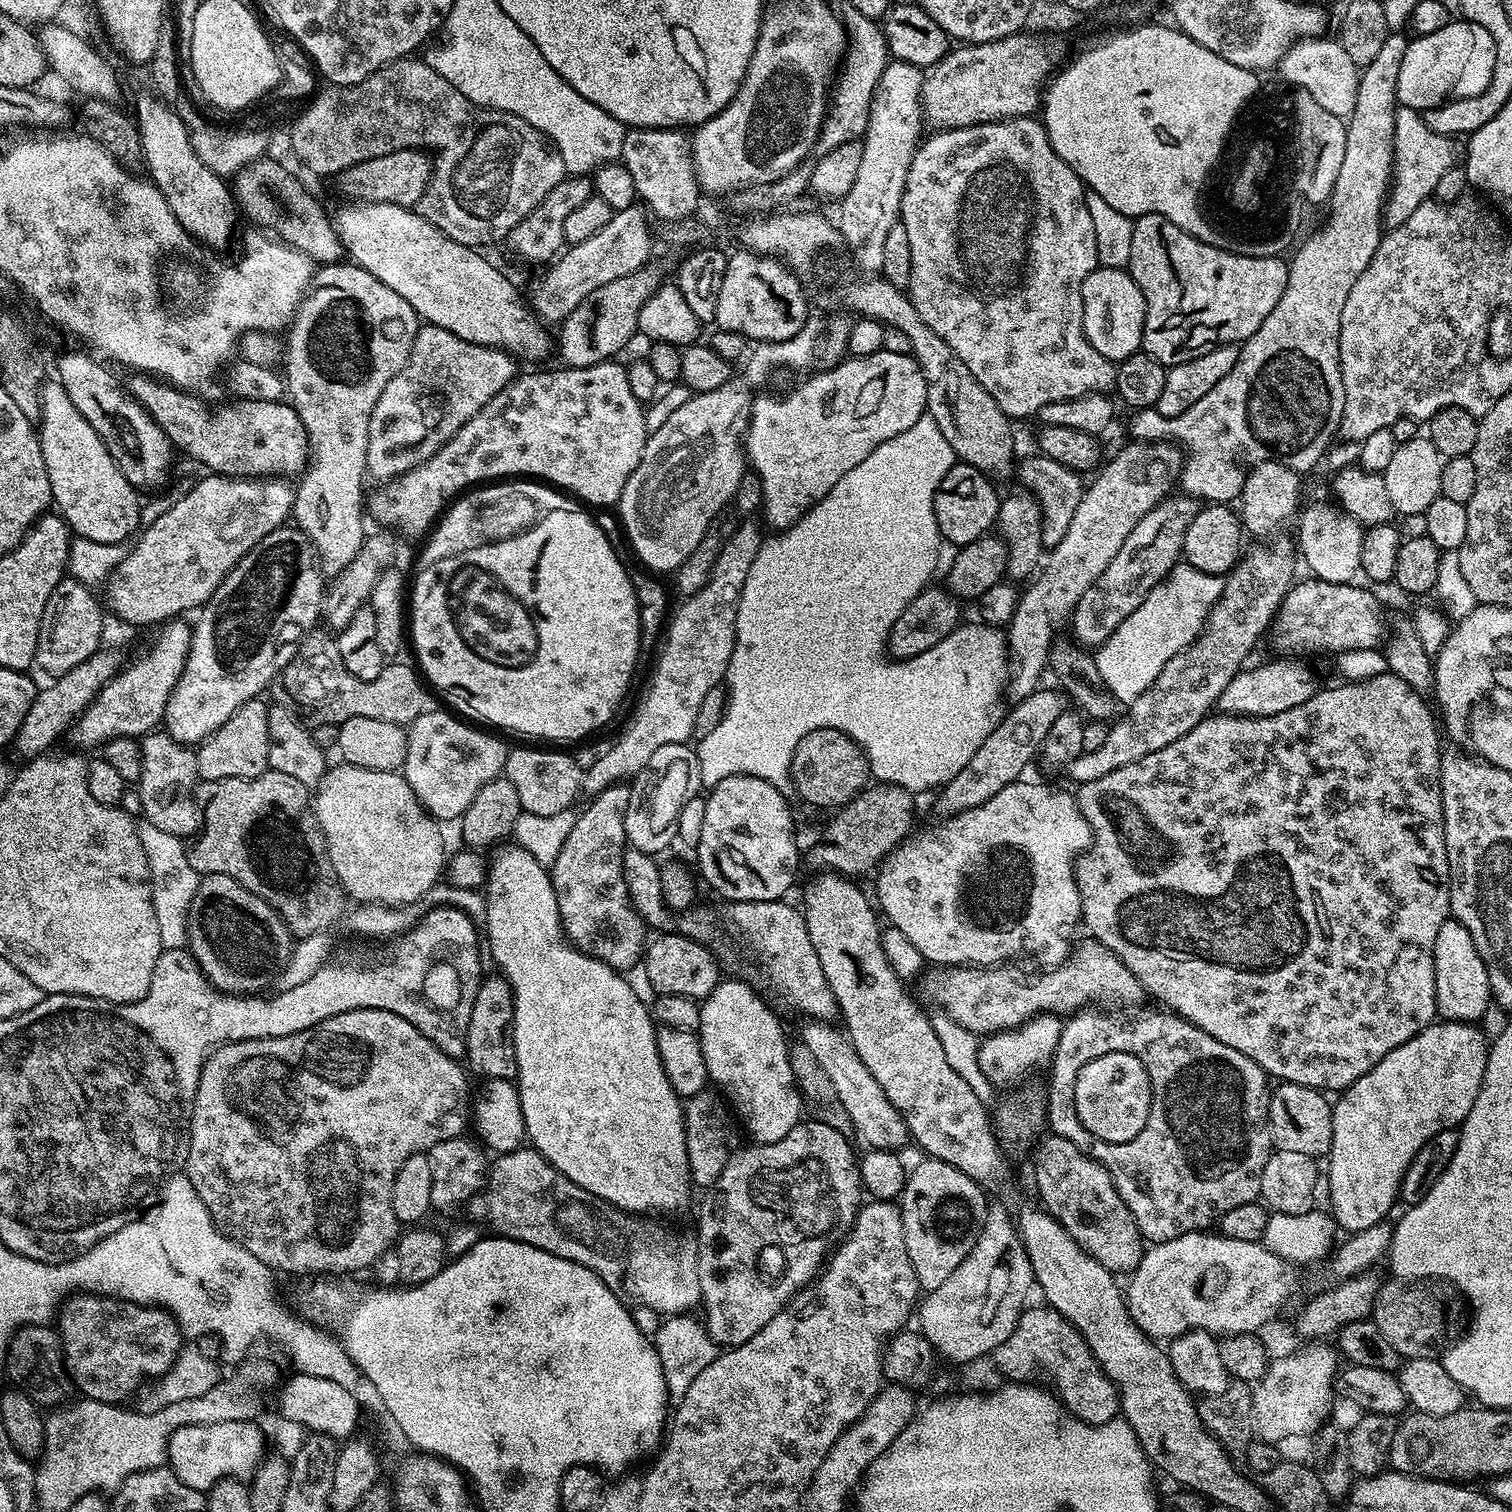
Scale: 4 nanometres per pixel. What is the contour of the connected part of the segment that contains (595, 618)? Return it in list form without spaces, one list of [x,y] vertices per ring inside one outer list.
[[[572,506],[559,510],[552,515],[548,522],[541,524],[541,529],[534,534],[523,535],[518,534],[515,539],[507,540],[496,548],[491,546],[481,547],[479,551],[467,551],[466,553],[455,554],[450,558],[445,558],[438,567],[429,569],[429,573],[424,579],[421,579],[420,596],[411,597],[410,600],[410,648],[416,651],[416,656],[420,659],[418,663],[419,671],[422,673],[423,679],[427,681],[433,689],[437,688],[440,692],[445,692],[448,696],[453,696],[456,700],[461,700],[474,715],[477,721],[483,722],[485,725],[497,724],[500,728],[509,728],[512,732],[521,732],[524,736],[541,736],[541,741],[552,742],[548,740],[580,740],[583,736],[588,736],[591,732],[599,730],[603,724],[608,724],[612,720],[612,715],[620,708],[620,703],[624,700],[624,695],[628,692],[628,687],[632,684],[632,676],[637,675],[636,664],[642,659],[640,655],[640,619],[638,618],[639,602],[636,601],[636,587],[632,584],[632,578],[629,569],[624,569],[624,564],[620,561],[621,553],[608,541],[606,534],[602,534],[602,530],[597,526],[595,519],[591,515],[587,516],[584,512],[575,512]]]

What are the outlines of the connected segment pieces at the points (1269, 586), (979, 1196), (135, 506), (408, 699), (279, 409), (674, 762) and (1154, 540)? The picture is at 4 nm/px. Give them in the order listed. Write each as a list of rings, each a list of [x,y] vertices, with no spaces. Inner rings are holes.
[[[1252,548],[1243,553],[1236,561],[1235,568],[1227,575],[1224,582],[1224,589],[1218,598],[1216,605],[1210,610],[1208,621],[1204,623],[1204,630],[1189,648],[1183,648],[1178,654],[1167,657],[1162,666],[1162,674],[1154,678],[1154,682],[1138,699],[1127,705],[1128,713],[1121,715],[1109,727],[1106,734],[1106,742],[1099,750],[1084,752],[1074,762],[1066,765],[1066,772],[1077,785],[1086,782],[1094,782],[1110,770],[1118,770],[1130,762],[1138,762],[1146,758],[1146,754],[1154,754],[1154,750],[1162,750],[1162,746],[1170,746],[1182,734],[1194,730],[1198,722],[1202,722],[1205,716],[1215,707],[1216,700],[1230,686],[1230,678],[1234,678],[1245,667],[1248,655],[1252,647],[1260,640],[1260,635],[1267,633],[1276,618],[1276,611],[1284,601],[1284,595],[1294,583],[1292,571],[1298,564],[1297,557],[1288,548]]]
[[[931,1158],[924,1161],[916,1169],[907,1173],[904,1182],[904,1191],[898,1197],[898,1207],[902,1218],[902,1230],[906,1238],[906,1254],[914,1266],[916,1281],[920,1283],[925,1293],[938,1290],[954,1270],[970,1254],[979,1232],[983,1229],[987,1218],[990,1202],[984,1198],[985,1189],[976,1181],[970,1179],[961,1170],[956,1169],[946,1162]]]
[[[52,378],[40,390],[40,418],[38,435],[42,446],[42,458],[46,462],[46,474],[50,478],[52,504],[76,536],[90,538],[90,542],[106,542],[123,545],[124,539],[141,527],[138,489],[122,474],[122,470],[110,458],[110,450],[98,438],[94,426],[70,402],[70,394]]]
[[[313,630],[304,637],[296,657],[280,669],[270,685],[271,699],[291,716],[308,726],[340,725],[350,718],[379,718],[381,722],[407,726],[429,707],[429,689],[413,665],[412,669],[408,664],[388,662],[378,678],[359,680],[346,670],[346,662],[342,662],[342,654],[338,654],[335,639],[331,635],[328,637],[327,631],[320,631]]]
[[[132,374],[126,380],[126,391],[148,411],[150,418],[162,426],[166,438],[173,449],[185,452],[192,460],[197,460],[209,473],[218,476],[239,476],[241,478],[292,478],[303,473],[308,467],[308,435],[302,426],[302,418],[292,409],[291,403],[283,399],[276,401],[254,401],[237,399],[217,412],[211,412],[196,394],[172,387],[171,384],[153,378],[148,374]]]
[[[691,743],[667,744],[662,746],[646,762],[646,766],[638,773],[630,784],[630,806],[626,806],[626,838],[631,847],[639,852],[657,854],[663,848],[668,848],[678,836],[680,815],[690,798],[694,798],[700,791],[700,763],[695,747]]]
[[[1187,494],[1176,495],[1169,495],[1162,503],[1156,504],[1154,510],[1150,510],[1150,514],[1146,514],[1146,518],[1142,518],[1134,530],[1130,530],[1126,542],[1122,542],[1122,550],[1118,550],[1110,566],[1102,570],[1102,578],[1098,578],[1096,585],[1086,590],[1086,594],[1082,594],[1076,603],[1076,609],[1070,617],[1070,636],[1081,648],[1101,648],[1110,634],[1114,634],[1114,630],[1118,630],[1118,626],[1122,626],[1122,622],[1126,622],[1126,618],[1130,618],[1138,606],[1142,606],[1152,587],[1160,583],[1181,559],[1186,526],[1194,522],[1198,504]]]

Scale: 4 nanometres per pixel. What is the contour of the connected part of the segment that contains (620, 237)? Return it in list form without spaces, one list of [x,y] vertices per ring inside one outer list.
[[[640,206],[613,211],[610,222],[606,222],[598,234],[586,238],[586,242],[565,247],[526,292],[532,311],[545,325],[559,326],[572,313],[574,306],[594,294],[598,286],[606,286],[606,282],[614,282],[614,278],[626,278],[626,274],[634,274],[644,267],[649,263],[648,251],[652,248],[648,220],[649,213]]]

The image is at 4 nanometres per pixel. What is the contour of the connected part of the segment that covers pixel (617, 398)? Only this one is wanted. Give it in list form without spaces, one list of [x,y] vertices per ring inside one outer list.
[[[615,359],[604,360],[585,368],[557,367],[557,372],[528,372],[517,375],[506,385],[450,442],[446,442],[425,464],[418,465],[404,476],[389,480],[376,493],[369,495],[366,508],[377,520],[377,525],[395,530],[401,537],[416,540],[431,533],[438,517],[465,490],[501,478],[535,478],[547,482],[565,493],[577,496],[588,504],[612,506],[619,501],[622,490],[634,474],[642,458],[646,433],[641,401],[630,394],[627,367]]]

